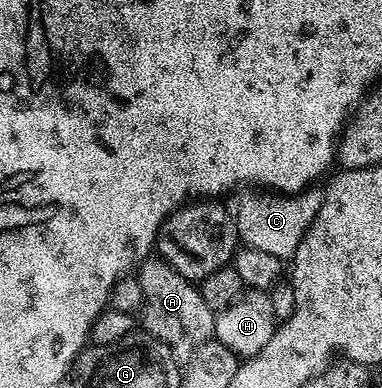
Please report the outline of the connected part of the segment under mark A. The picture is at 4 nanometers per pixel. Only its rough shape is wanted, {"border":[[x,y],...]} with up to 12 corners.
{"border":[[145,259],[143,331],[177,362],[213,339],[216,312],[199,287]]}

